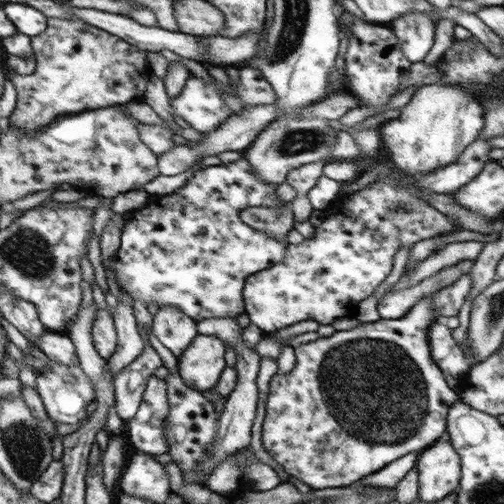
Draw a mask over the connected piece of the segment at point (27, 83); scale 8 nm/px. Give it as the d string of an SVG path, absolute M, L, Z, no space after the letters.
M47 18L46 31L31 37L31 47L36 61L32 74L22 76L10 67L17 101L9 116L9 126L19 132L35 132L41 126L51 124L61 114L96 110L142 99L153 75L148 69L145 52L82 20Z

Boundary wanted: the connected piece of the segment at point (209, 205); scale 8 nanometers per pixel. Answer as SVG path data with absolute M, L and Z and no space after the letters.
M244 158L220 166L196 171L184 186L173 194L152 198L142 211L135 210L126 217L121 232L121 247L108 263L106 273L115 274L114 283L126 289L134 299L157 302L159 308L174 305L197 323L207 318L238 317L245 312L245 282L253 274L280 262L287 251L286 240L278 240L265 232L254 230L239 217L246 207L281 207L288 205L276 197L276 184L262 182Z

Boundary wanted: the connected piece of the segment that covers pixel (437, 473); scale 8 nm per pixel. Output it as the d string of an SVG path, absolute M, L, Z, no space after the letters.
M446 436L438 439L434 445L420 452L416 463L418 473L418 498L423 502L438 502L456 492L461 479L461 464L458 453L450 445Z

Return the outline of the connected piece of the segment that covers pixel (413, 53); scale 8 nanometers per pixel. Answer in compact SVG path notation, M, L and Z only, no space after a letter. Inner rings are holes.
M422 12L406 13L389 25L396 35L400 50L412 63L424 60L430 52L436 26L428 14Z

